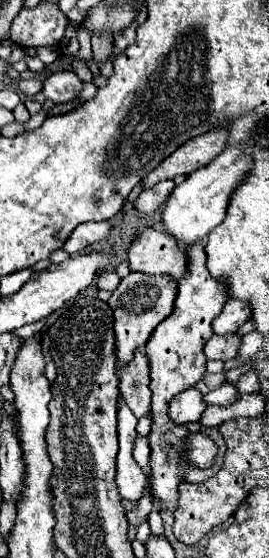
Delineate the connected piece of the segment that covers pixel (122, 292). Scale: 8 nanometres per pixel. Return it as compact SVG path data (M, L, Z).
M129 273L125 279L121 279L119 287L113 291L107 305L113 309L113 331L115 331L115 357L117 357L117 369L123 369L131 359L133 353L143 347L153 329L173 311L173 301L177 295L177 285L173 283L173 277L151 277L145 273Z

